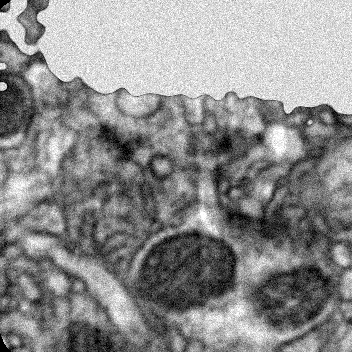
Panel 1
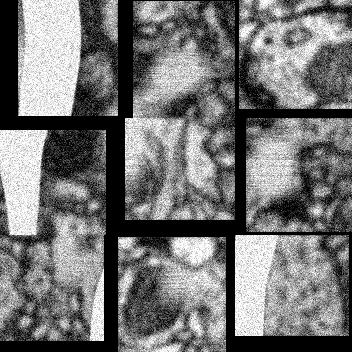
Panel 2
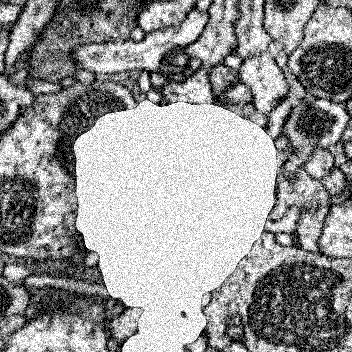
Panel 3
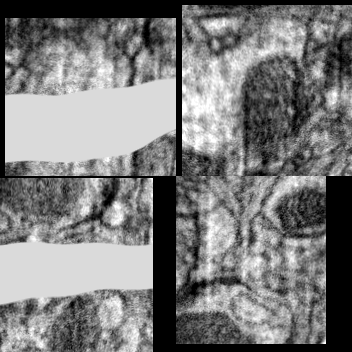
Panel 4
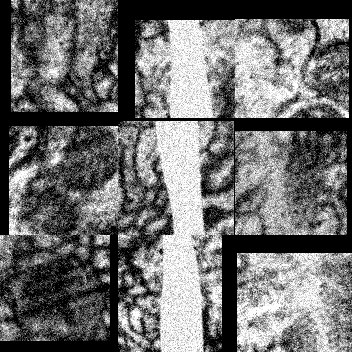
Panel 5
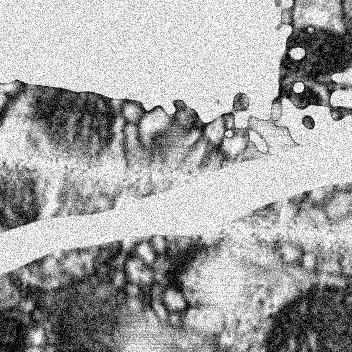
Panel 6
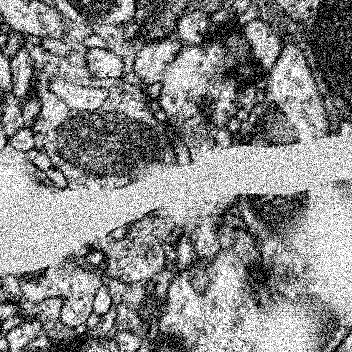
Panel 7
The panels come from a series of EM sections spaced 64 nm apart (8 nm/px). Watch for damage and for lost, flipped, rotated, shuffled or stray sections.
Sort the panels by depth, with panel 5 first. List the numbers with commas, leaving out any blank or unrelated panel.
5, 6, 3, 1, 2, 4, 7

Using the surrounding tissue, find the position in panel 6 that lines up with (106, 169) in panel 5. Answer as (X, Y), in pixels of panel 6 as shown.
(95, 135)

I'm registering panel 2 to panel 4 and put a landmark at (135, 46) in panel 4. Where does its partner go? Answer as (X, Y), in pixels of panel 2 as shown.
(194, 116)

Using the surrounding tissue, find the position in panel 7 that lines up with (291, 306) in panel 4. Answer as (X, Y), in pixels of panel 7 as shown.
(55, 67)

